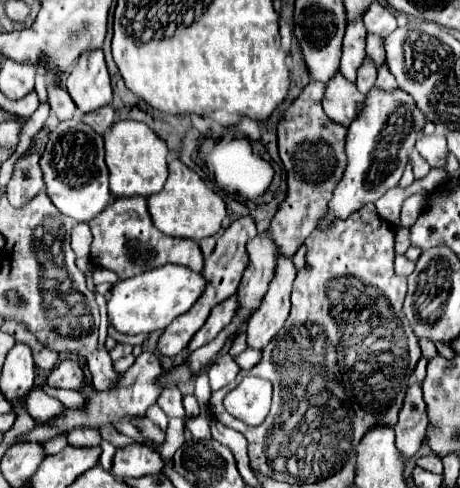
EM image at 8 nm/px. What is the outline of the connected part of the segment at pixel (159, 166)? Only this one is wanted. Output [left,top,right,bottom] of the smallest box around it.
[104,121,168,197]

